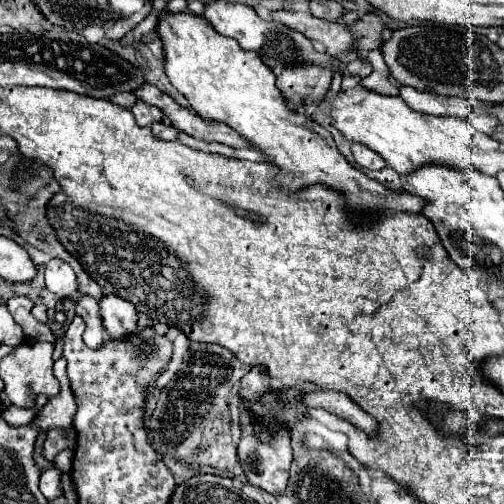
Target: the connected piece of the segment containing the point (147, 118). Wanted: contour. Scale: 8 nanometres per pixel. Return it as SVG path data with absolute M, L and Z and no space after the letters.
M137 101L135 105L133 105L133 115L135 115L135 121L137 121L137 125L141 125L141 127L145 127L145 125L151 125L153 121L157 121L157 119L161 119L163 117L163 113L161 113L161 109L159 107L153 107L153 105L147 105L147 103L143 103L143 101Z

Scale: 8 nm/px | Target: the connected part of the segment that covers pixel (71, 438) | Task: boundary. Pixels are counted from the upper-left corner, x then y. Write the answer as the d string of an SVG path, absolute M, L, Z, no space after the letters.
M59 427L59 429L49 429L45 445L43 445L43 455L53 461L57 457L57 453L61 453L63 449L75 451L75 429L69 427Z

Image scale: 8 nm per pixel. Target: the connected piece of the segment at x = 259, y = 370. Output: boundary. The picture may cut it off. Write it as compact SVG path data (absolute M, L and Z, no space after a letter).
M255 365L243 379L241 379L241 389L239 395L245 399L257 399L263 391L271 389L271 381L269 381L269 373L265 367Z

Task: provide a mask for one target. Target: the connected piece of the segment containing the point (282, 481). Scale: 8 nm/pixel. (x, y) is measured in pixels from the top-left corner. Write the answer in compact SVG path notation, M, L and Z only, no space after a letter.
M239 405L239 411L241 411L241 419L239 419L239 427L241 427L239 459L241 459L247 481L255 487L261 487L263 491L267 491L271 495L283 495L285 489L287 489L287 483L289 483L289 467L291 467L291 461L293 461L291 445L289 445L289 431L275 427L273 429L273 441L261 443L261 439L253 431L253 415L243 405Z

